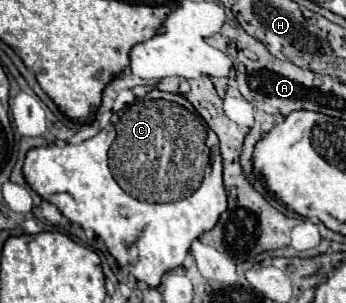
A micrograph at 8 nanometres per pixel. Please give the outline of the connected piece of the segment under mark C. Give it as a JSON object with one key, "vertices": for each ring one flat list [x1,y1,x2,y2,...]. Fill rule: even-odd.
{"vertices":[[153,89,143,99,145,101,134,101,124,111,120,121,116,123,116,129,114,123,108,123,98,135,78,145,66,142,59,145,57,140,46,147,30,149,22,171,26,183,44,201,56,205,68,221,80,225,82,229,92,229,106,243,108,251,116,257,120,267,124,267,132,277,136,277,136,281,144,281,150,287,158,287,166,271,184,263,192,241,216,225,220,213,226,209,226,191,220,152,212,155,210,149,218,150,218,137,207,127,191,103,183,95,158,89]]}

